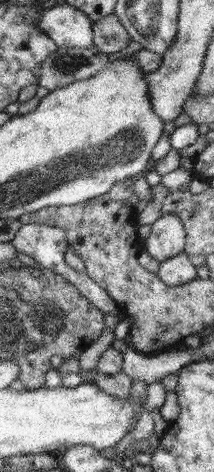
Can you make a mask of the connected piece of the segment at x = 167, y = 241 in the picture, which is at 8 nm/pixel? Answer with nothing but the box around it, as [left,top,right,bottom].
[145,214,186,261]

